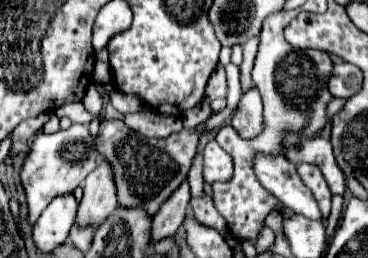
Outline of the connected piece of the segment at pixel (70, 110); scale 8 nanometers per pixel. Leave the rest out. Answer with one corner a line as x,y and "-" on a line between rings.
77,102
77,104
63,104
63,106
55,108
53,114
59,116
59,118
67,116
67,118
71,118
71,122
81,122
85,126
89,126
89,122
93,120
93,116
85,110
85,106
81,102

